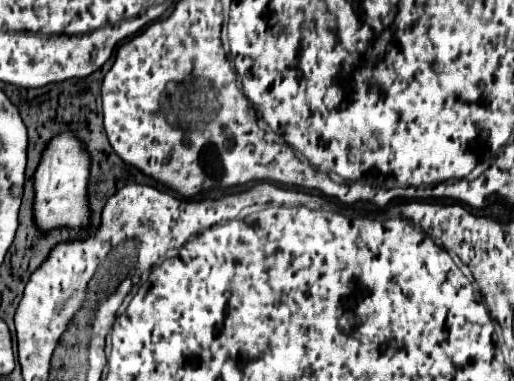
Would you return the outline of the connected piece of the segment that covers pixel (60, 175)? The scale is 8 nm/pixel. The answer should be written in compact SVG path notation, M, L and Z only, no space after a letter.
M60 134L48 144L34 176L34 188L36 188L34 218L42 230L62 228L62 226L68 228L88 226L90 218L88 196L86 196L88 172L90 172L90 158L74 134Z

